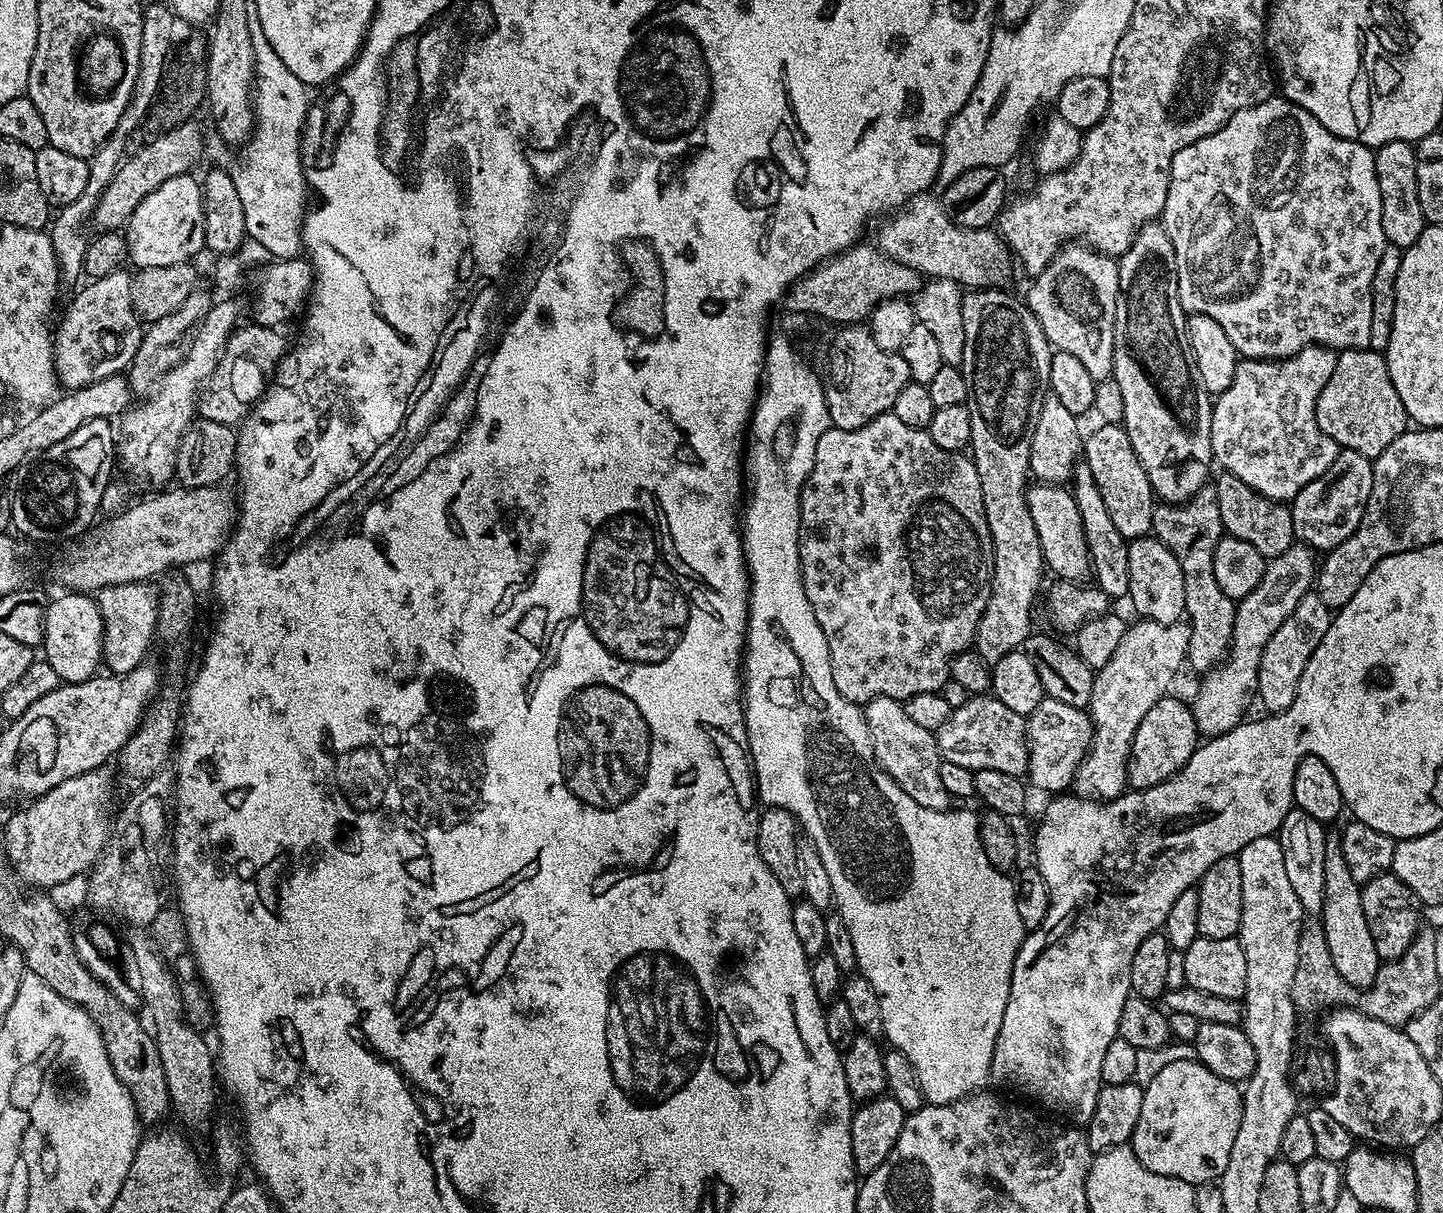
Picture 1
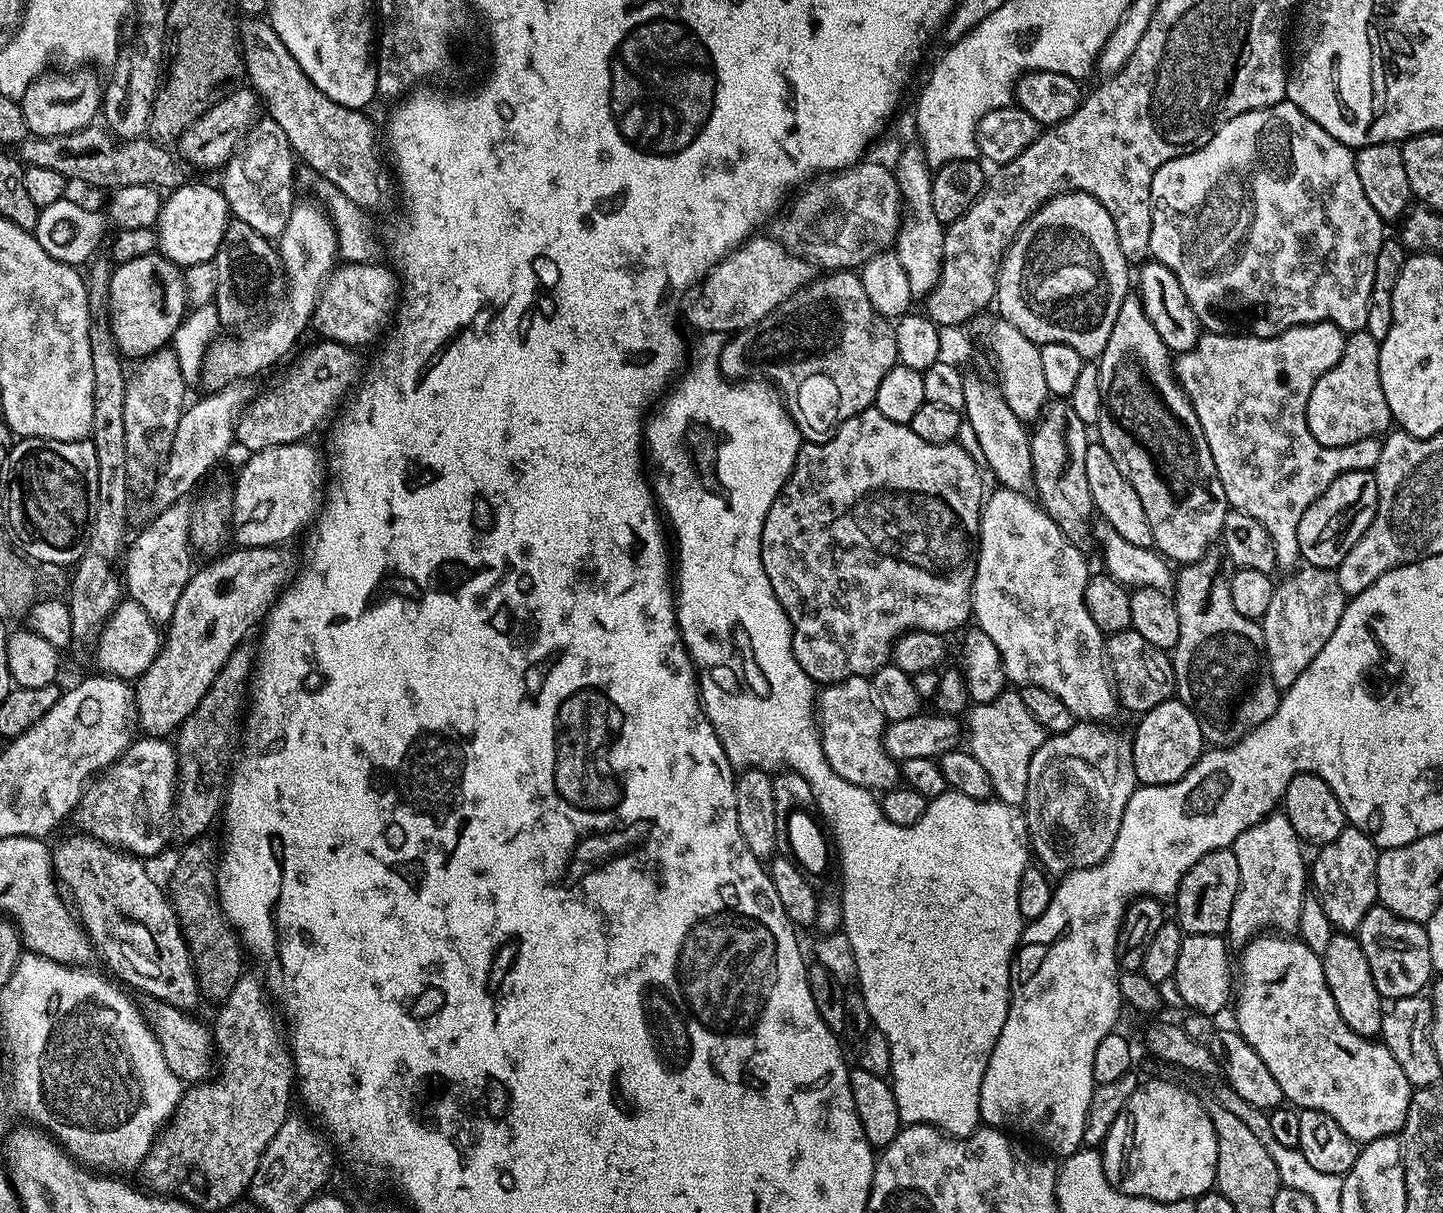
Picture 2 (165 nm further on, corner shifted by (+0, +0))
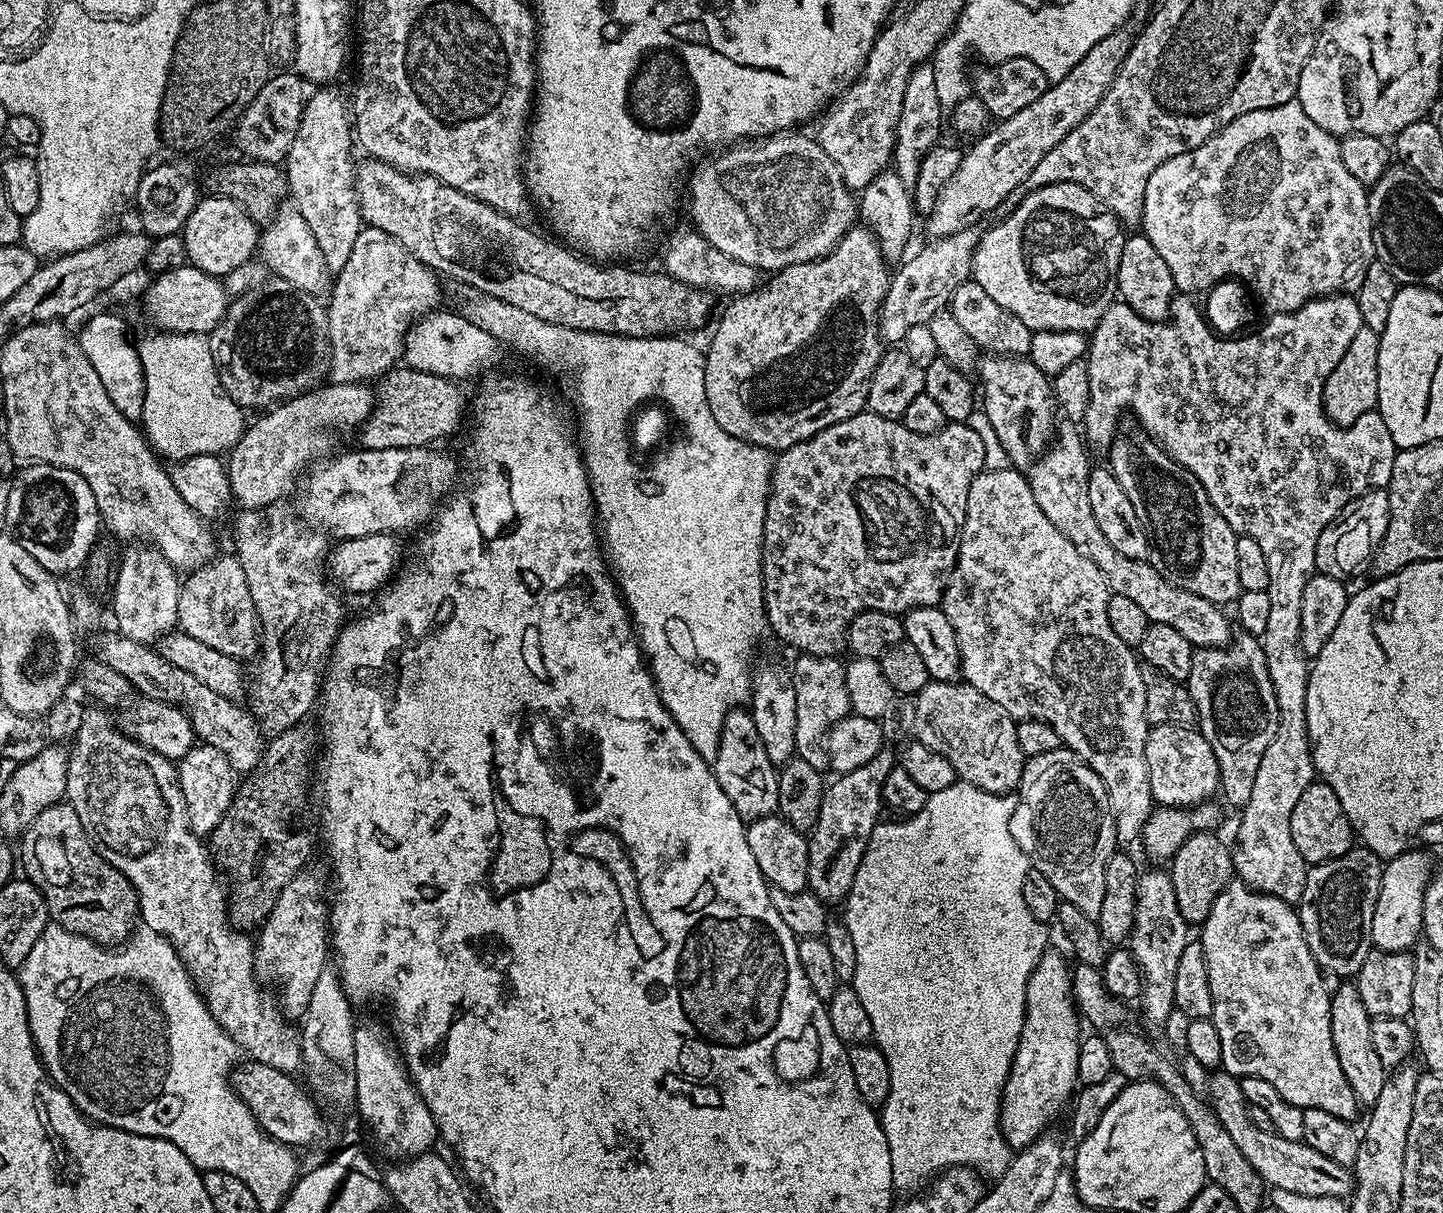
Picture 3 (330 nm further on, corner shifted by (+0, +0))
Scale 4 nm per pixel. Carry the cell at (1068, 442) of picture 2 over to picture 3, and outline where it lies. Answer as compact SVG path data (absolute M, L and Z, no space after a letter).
M988 354L979 361L978 388L982 393L982 410L1006 449L1011 467L1031 469L1048 451L1058 427L1058 407L1053 397L1053 381L1034 362L1023 356Z

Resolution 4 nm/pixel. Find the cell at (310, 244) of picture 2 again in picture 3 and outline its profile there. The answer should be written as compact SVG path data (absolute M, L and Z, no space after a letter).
M320 86L316 93L309 95L304 102L304 113L300 119L300 125L298 126L298 134L294 134L294 142L290 142L290 150L288 151L288 159L284 161L282 167L288 177L288 196L291 203L296 205L296 209L302 214L302 218L306 218L306 226L312 228L312 233L318 238L318 246L322 250L322 254L326 258L326 266L328 271L335 274L339 272L342 266L346 266L346 258L350 258L350 250L354 246L354 241L358 239L358 234L362 227L362 221L360 219L360 203L356 197L356 169L357 165L352 164L352 144L354 148L354 124L350 119L350 108L338 93L332 89L332 86Z

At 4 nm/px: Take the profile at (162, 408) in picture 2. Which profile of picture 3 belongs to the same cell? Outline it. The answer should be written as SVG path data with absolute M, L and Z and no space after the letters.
M140 542L129 545L118 560L113 577L112 612L115 627L122 636L140 643L153 643L177 627L180 576L157 548Z

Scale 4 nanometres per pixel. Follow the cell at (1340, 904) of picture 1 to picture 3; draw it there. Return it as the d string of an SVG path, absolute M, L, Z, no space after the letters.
M1344 982L1340 989L1331 993L1330 1002L1330 1038L1334 1038L1334 1054L1338 1054L1338 1066L1350 1082L1356 1101L1361 1106L1370 1106L1378 1102L1378 1094L1386 1082L1389 1069L1382 1066L1382 1058L1374 1051L1374 1042L1370 1035L1370 1026L1374 1017L1368 1013L1362 1003L1362 994L1358 994L1355 983Z

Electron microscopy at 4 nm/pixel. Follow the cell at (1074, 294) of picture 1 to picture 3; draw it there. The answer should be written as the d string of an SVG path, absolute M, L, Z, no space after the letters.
M1051 184L1050 186L1033 188L1024 195L1028 196L1021 198L1020 205L1005 220L998 221L993 228L983 229L972 255L971 279L976 280L978 286L982 286L982 290L986 290L986 294L990 294L990 298L994 298L994 302L998 302L998 306L1002 306L1002 310L1010 310L1010 314L1022 318L1022 322L1026 322L1026 326L1031 328L1033 332L1074 330L1085 334L1091 333L1092 329L1098 326L1102 314L1106 314L1106 310L1118 296L1116 279L1118 278L1118 262L1122 258L1122 246L1126 239L1125 229L1122 227L1120 219L1101 200L1094 198L1094 194L1090 194L1090 190L1077 184Z

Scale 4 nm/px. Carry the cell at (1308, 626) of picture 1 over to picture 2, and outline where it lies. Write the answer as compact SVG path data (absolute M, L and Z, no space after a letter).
M1301 567L1293 571L1289 580L1275 585L1262 618L1264 630L1264 652L1268 655L1270 678L1274 678L1276 687L1286 690L1298 682L1298 674L1318 658L1318 650L1330 642L1338 618L1342 618L1346 597L1338 578L1331 568Z

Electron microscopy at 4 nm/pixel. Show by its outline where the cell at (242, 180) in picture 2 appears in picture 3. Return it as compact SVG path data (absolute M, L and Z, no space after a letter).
M291 202L281 204L271 221L263 225L258 256L273 277L290 282L290 286L298 286L298 290L306 290L306 294L324 298L332 291L334 276L328 271L326 258L318 246L318 238L312 233L312 228L306 226L306 218L302 218L296 205Z

